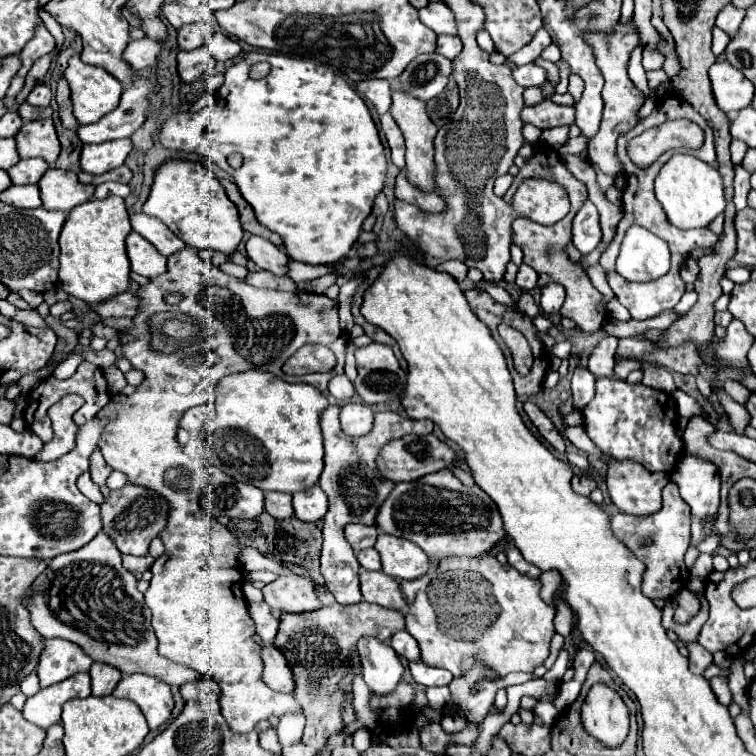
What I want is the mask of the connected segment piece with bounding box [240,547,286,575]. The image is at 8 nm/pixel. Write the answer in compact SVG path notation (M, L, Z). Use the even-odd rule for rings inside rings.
M244 547L244 553L240 555L240 563L246 571L266 569L266 571L274 571L278 575L284 575L284 571L286 571L276 559L270 559L266 555L262 555L258 549L252 549L252 547Z

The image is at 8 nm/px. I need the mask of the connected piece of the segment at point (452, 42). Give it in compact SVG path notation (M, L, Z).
M438 35L438 45L436 45L436 53L446 57L446 59L454 59L458 53L462 51L462 41L460 37L452 37L452 35Z

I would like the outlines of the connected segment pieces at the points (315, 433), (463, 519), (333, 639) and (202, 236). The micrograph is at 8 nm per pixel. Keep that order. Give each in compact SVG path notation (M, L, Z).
M262 369L232 373L216 387L216 417L204 425L206 443L212 455L218 459L218 467L236 481L250 483L262 491L304 491L318 483L318 477L324 469L320 413L326 407L328 399L308 383L286 383Z
M446 469L438 471L438 473L430 473L426 477L410 481L410 483L396 483L396 487L388 495L388 499L378 509L376 527L382 533L414 541L430 557L438 557L438 559L462 557L462 555L466 555L466 557L484 557L502 539L506 539L506 533L504 533L504 527L502 527L502 519L500 519L496 503L478 485L466 487L466 485L460 483L458 477L452 475L452 471L446 471Z
M356 603L356 605L334 605L322 607L312 613L282 613L280 629L276 635L276 645L284 649L292 671L296 673L296 701L304 707L306 729L302 743L320 751L326 741L342 729L342 703L346 701L346 693L352 689L352 679L360 673L360 659L356 653L356 641L360 637L378 637L382 641L390 641L396 631L404 631L406 621L400 611L386 609L372 603Z
M166 161L154 177L154 185L142 213L160 219L186 245L198 251L214 249L232 257L244 237L236 205L226 197L220 181L202 163L194 161Z

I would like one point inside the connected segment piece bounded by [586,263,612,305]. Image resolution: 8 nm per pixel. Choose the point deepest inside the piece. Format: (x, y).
(596, 272)

